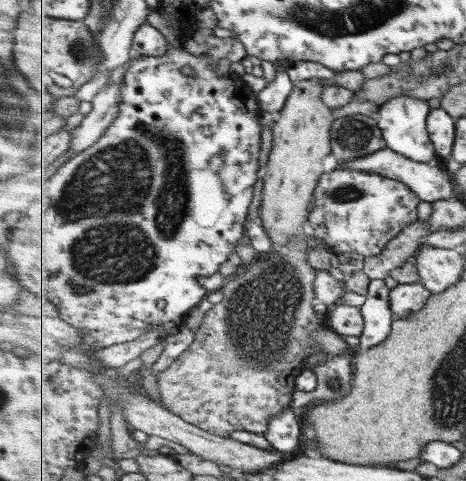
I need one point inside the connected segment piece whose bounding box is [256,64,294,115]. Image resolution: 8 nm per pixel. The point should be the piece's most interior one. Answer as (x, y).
(272, 98)

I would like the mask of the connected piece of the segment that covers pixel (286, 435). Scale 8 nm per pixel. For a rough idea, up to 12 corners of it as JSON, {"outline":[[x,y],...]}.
{"outline":[[288,406],[265,438],[288,453],[304,444],[303,424]]}

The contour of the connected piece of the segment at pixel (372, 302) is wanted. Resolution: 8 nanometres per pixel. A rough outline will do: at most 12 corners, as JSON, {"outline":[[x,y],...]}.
{"outline":[[371,278],[361,306],[364,331],[357,350],[391,334],[395,314],[386,280]]}

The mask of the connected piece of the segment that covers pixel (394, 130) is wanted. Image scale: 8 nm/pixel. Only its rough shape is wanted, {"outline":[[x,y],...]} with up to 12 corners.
{"outline":[[397,96],[377,120],[388,148],[415,162],[439,154],[427,100]]}

